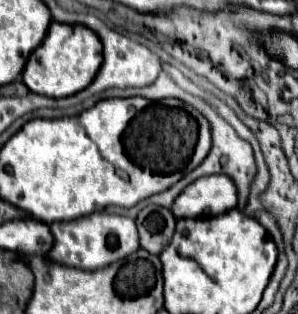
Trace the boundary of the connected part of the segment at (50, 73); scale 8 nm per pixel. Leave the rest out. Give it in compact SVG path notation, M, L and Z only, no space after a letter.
M51 23L43 43L27 59L27 65L23 69L23 83L29 87L29 91L39 95L47 95L53 99L69 97L77 91L83 91L93 81L101 67L101 61L101 41L97 35L93 35L93 31L81 25Z

